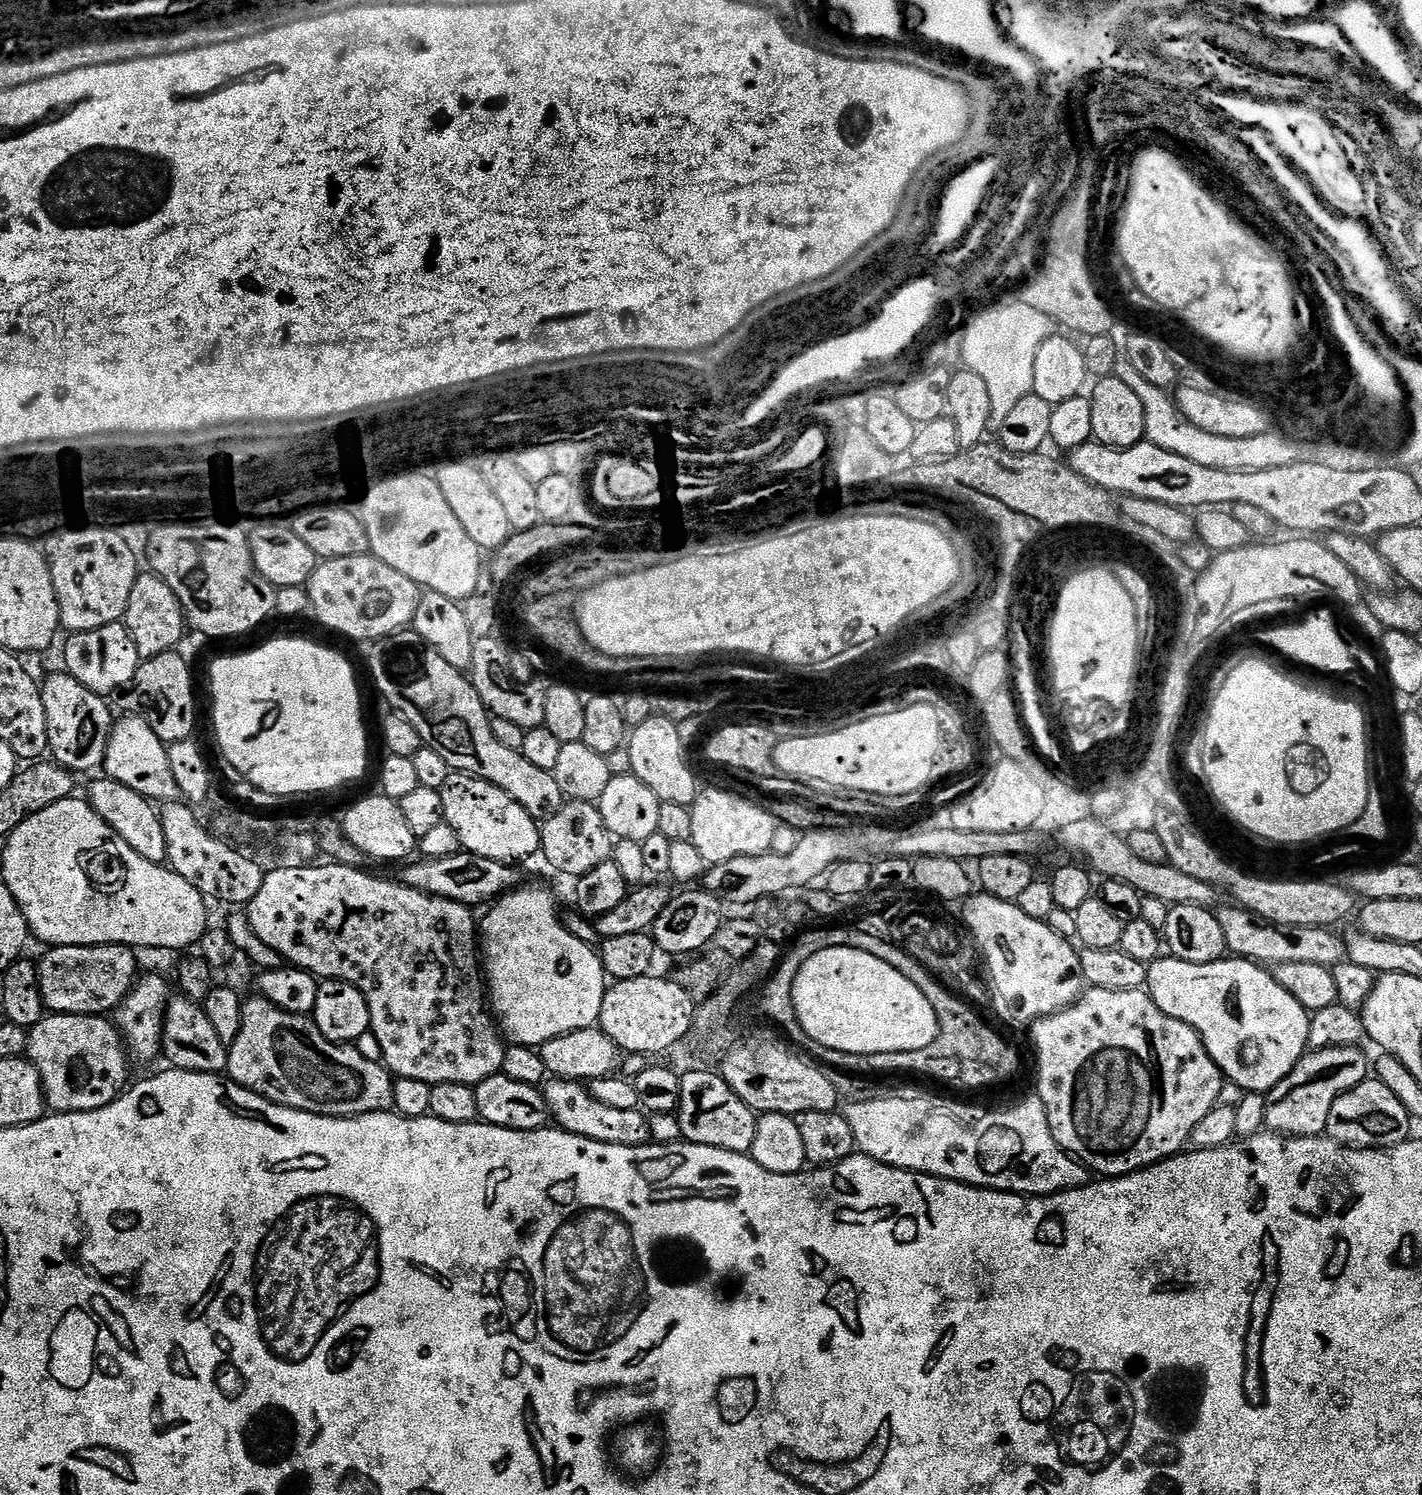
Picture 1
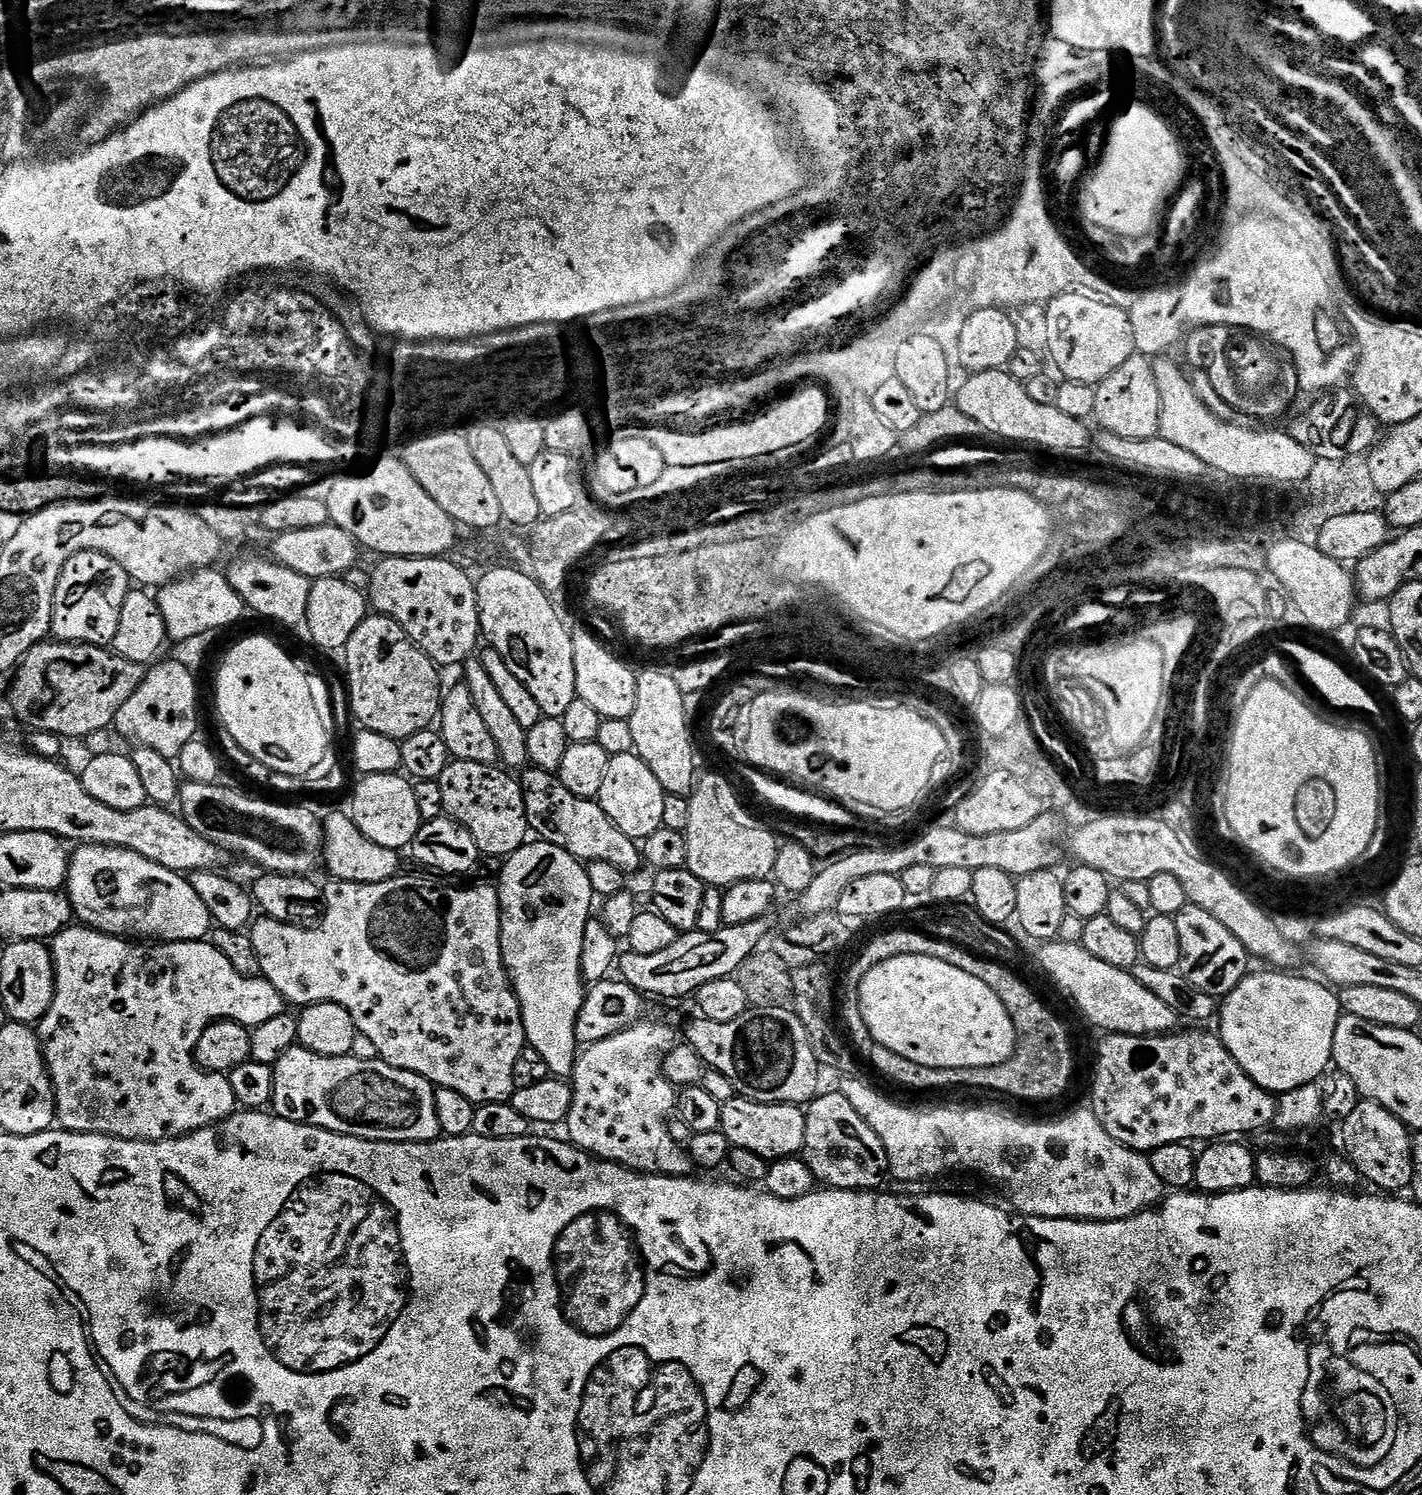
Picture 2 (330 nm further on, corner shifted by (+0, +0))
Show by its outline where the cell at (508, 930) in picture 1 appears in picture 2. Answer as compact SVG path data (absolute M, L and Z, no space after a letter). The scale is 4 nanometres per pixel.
M537 839L536 844L526 842L512 856L503 861L498 877L498 891L500 893L500 937L502 938L502 958L508 971L508 977L512 980L512 991L516 993L520 1003L520 1013L524 1023L524 1039L527 1047L538 1050L546 1062L549 1073L556 1078L571 1077L572 1071L576 1069L576 1057L578 1055L578 1045L576 1043L576 1023L578 1014L584 1005L584 994L586 991L586 981L582 974L582 952L584 950L584 935L588 921L593 919L592 900L594 893L590 886L587 867L581 861L573 858L569 852L562 850L558 846L548 844L546 841Z

